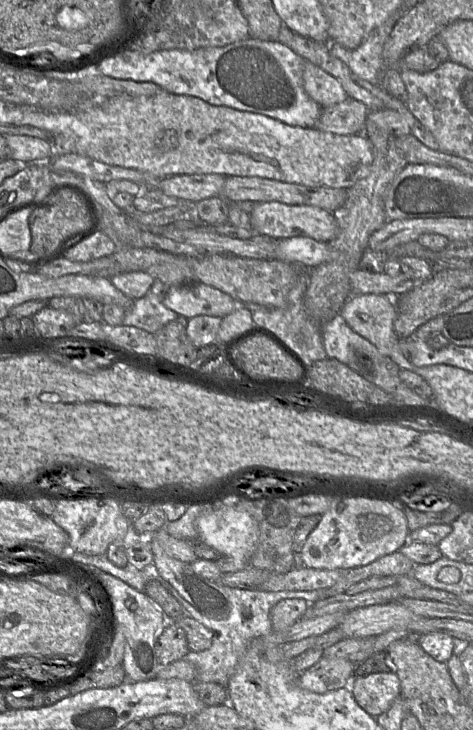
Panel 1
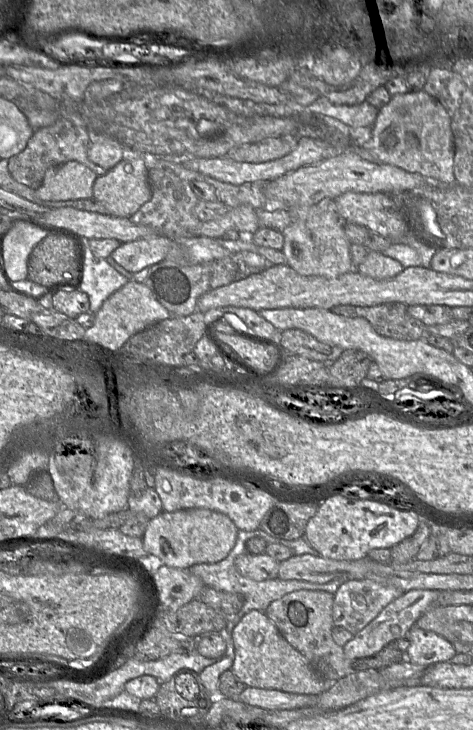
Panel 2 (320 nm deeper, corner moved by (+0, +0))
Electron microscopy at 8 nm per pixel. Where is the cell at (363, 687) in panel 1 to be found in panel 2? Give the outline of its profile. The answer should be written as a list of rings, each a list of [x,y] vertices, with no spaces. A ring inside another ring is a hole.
[[[415,625],[409,631],[409,640],[406,659],[417,665],[428,667],[440,662],[449,662],[457,654],[448,640]]]

